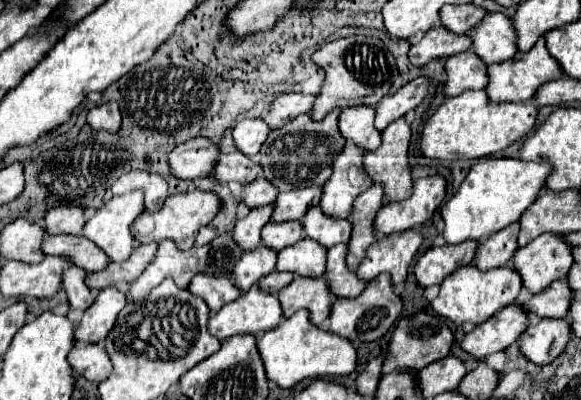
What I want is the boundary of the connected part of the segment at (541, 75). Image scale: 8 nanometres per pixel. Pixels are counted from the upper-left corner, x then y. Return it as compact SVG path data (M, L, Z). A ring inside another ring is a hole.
M540 38L532 46L530 52L518 54L516 58L512 58L504 64L492 64L492 68L488 68L486 94L488 94L490 102L528 102L528 100L532 100L536 88L540 88L542 84L546 84L550 80L558 80L560 76L562 76L560 66L556 64L556 60L552 60L552 56L548 56L544 38Z

